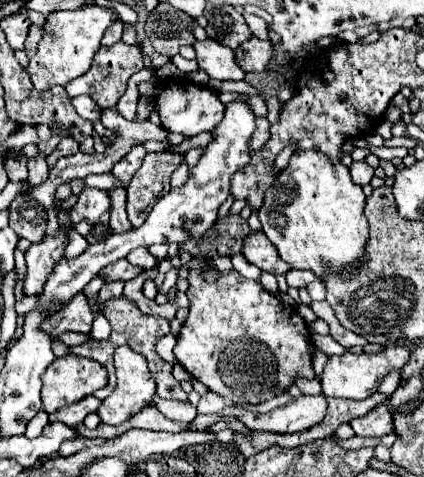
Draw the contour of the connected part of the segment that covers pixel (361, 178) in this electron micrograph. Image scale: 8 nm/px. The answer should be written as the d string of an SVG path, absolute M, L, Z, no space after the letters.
M362 160L362 162L352 162L352 164L350 164L350 174L352 174L354 184L364 186L364 184L368 184L370 178L374 176L374 168L370 168L364 160Z

